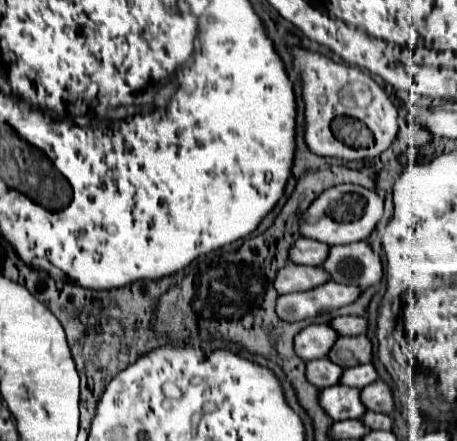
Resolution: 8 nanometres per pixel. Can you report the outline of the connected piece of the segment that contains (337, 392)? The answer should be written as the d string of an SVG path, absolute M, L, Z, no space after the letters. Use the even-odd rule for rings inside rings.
M333 385L319 393L321 407L329 413L333 421L343 419L359 419L365 409L359 401L359 389L351 389L349 385Z

